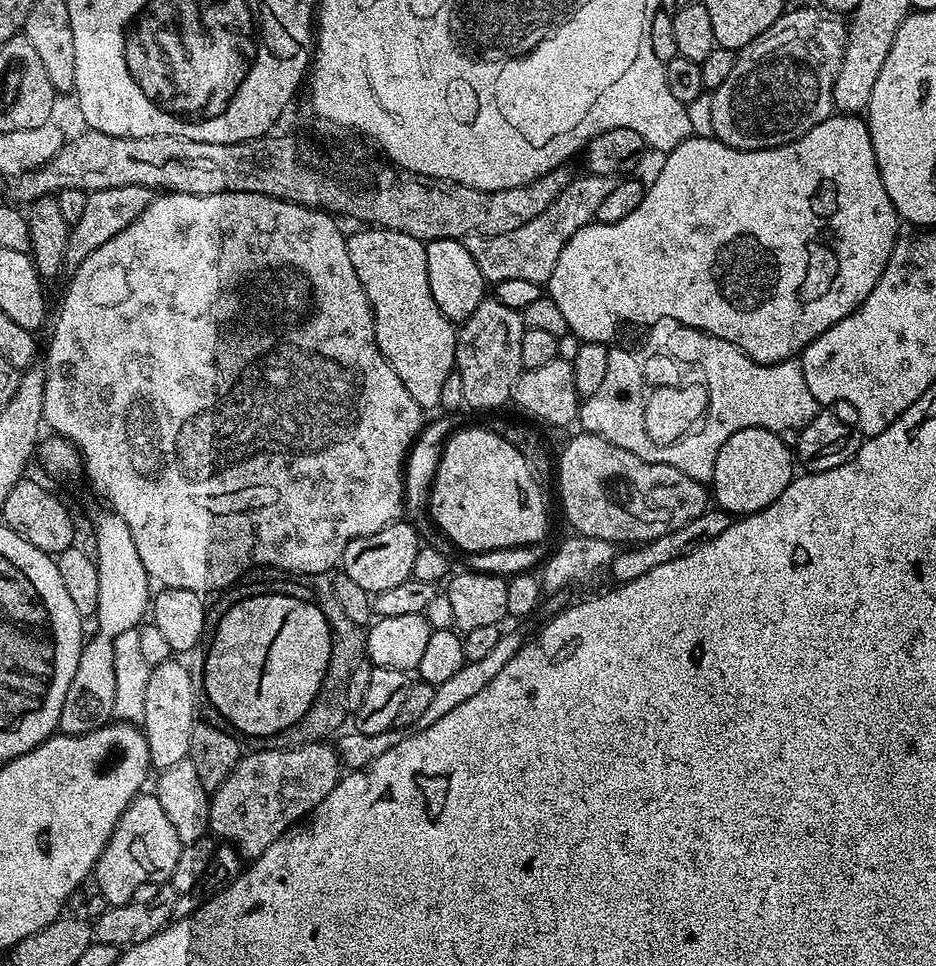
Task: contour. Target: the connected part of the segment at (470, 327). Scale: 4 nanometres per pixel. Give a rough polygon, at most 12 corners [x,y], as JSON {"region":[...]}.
{"region":[[486,298],[459,325],[465,405],[500,408],[525,366],[524,318]]}

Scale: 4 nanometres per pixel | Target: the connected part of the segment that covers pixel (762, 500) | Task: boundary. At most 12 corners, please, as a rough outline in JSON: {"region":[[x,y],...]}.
{"region":[[738,430],[718,450],[710,492],[737,517],[794,478],[780,433]]}

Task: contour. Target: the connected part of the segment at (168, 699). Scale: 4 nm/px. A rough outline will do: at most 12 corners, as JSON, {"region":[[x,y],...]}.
{"region":[[179,659],[152,666],[142,731],[153,769],[188,759],[196,716]]}

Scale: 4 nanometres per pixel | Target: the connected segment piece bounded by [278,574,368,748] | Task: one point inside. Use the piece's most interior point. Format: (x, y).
(349, 639)

